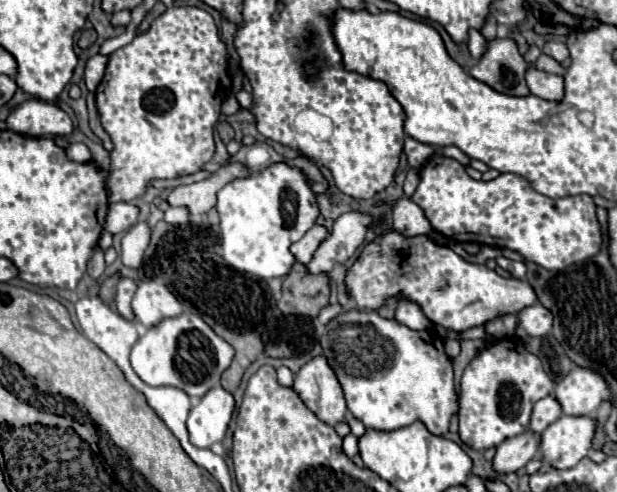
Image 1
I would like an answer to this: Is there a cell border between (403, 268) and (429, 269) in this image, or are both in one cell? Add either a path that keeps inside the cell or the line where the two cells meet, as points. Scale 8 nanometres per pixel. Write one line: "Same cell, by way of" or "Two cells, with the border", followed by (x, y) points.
Same cell, by way of (426, 278), (435, 280)

